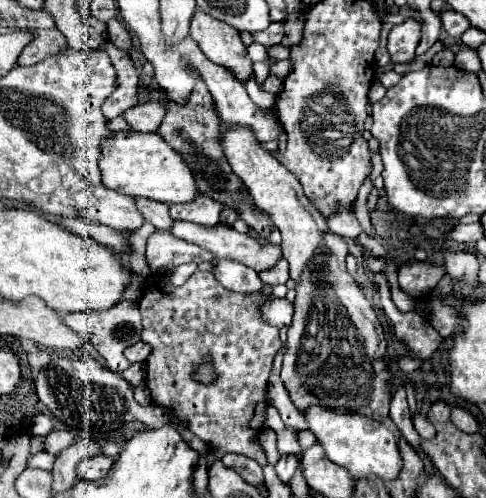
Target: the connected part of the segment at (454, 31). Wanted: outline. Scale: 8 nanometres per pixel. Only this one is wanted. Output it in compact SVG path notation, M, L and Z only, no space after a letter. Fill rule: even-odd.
M446 10L446 12L442 12L442 14L440 14L440 20L442 20L442 28L444 28L450 36L454 36L454 38L458 38L458 36L470 26L470 22L468 22L460 12L456 12L456 10Z

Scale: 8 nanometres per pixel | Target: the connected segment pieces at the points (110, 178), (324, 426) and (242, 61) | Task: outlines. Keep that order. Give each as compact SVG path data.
M136 130L112 132L102 142L100 170L102 170L102 184L120 194L144 196L158 202L194 200L196 184L190 168L184 164L180 154L176 154L158 134L152 132L136 132Z
M310 406L302 412L302 416L306 418L310 432L314 432L314 436L318 438L318 444L322 444L326 456L338 466L346 468L356 480L366 476L378 476L384 482L388 482L394 480L394 476L400 472L402 460L398 454L398 442L392 426L376 422L368 416L338 414L322 406Z
M196 10L190 20L190 38L212 62L230 68L240 80L246 80L252 74L246 46L242 44L238 30L230 28L230 24Z

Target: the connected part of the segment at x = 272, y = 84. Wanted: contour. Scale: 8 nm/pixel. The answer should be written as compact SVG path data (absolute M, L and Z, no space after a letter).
M269 75L262 85L262 90L277 95L280 92L282 85L283 81L280 77Z

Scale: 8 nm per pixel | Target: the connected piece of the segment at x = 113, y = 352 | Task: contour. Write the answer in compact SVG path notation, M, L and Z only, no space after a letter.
M118 302L114 304L110 310L106 312L74 312L74 314L66 314L62 318L62 322L72 328L74 332L78 332L80 338L84 338L86 342L90 342L98 354L106 360L106 366L114 372L124 372L130 362L124 358L124 348L136 344L140 340L140 334L142 334L142 316L140 316L140 310L136 306L136 302Z

